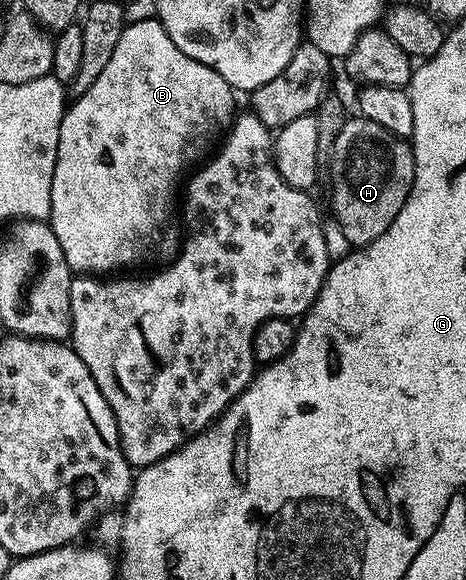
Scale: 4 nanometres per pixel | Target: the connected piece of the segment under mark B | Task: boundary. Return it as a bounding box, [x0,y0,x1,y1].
[49,19,237,274]

